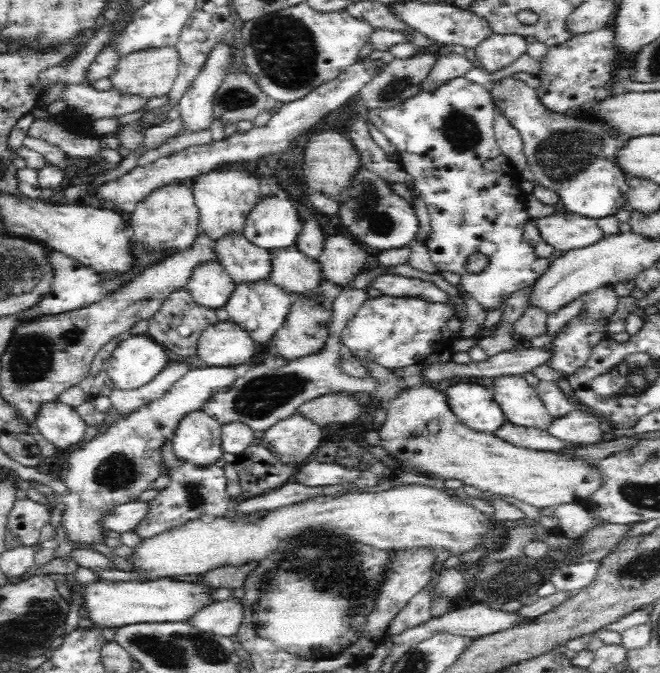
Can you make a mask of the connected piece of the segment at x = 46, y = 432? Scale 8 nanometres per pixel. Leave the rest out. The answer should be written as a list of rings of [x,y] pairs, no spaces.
[[[57,401],[40,409],[36,425],[38,432],[60,450],[80,444],[87,426],[75,408]]]

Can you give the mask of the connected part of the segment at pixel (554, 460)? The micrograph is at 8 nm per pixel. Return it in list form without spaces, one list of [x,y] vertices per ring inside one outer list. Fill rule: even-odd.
[[[412,382],[410,388],[402,391],[396,400],[387,406],[387,419],[378,430],[380,444],[406,467],[417,467],[440,478],[457,478],[464,485],[473,486],[492,495],[512,496],[520,502],[526,502],[534,508],[576,504],[584,505],[596,491],[606,486],[606,477],[599,467],[599,462],[591,458],[582,458],[579,454],[568,454],[567,451],[530,450],[502,440],[495,434],[476,432],[464,426],[448,404],[446,390],[439,390],[430,383]],[[436,422],[439,426],[437,435],[428,432],[428,424]]]

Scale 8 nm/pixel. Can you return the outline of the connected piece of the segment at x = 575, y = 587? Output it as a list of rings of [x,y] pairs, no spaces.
[[[595,561],[567,563],[552,568],[549,573],[549,580],[554,584],[556,593],[576,593],[594,580],[599,563]]]

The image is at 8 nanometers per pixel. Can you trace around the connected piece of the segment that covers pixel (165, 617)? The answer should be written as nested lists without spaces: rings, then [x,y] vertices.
[[[156,579],[155,581],[144,580],[142,583],[136,581],[94,581],[84,587],[85,597],[84,605],[89,611],[89,618],[100,629],[118,627],[122,628],[128,625],[139,625],[142,623],[163,623],[186,621],[188,616],[192,616],[194,611],[208,605],[208,596],[211,590],[208,590],[198,583],[193,585],[188,581],[176,581],[174,579]]]

